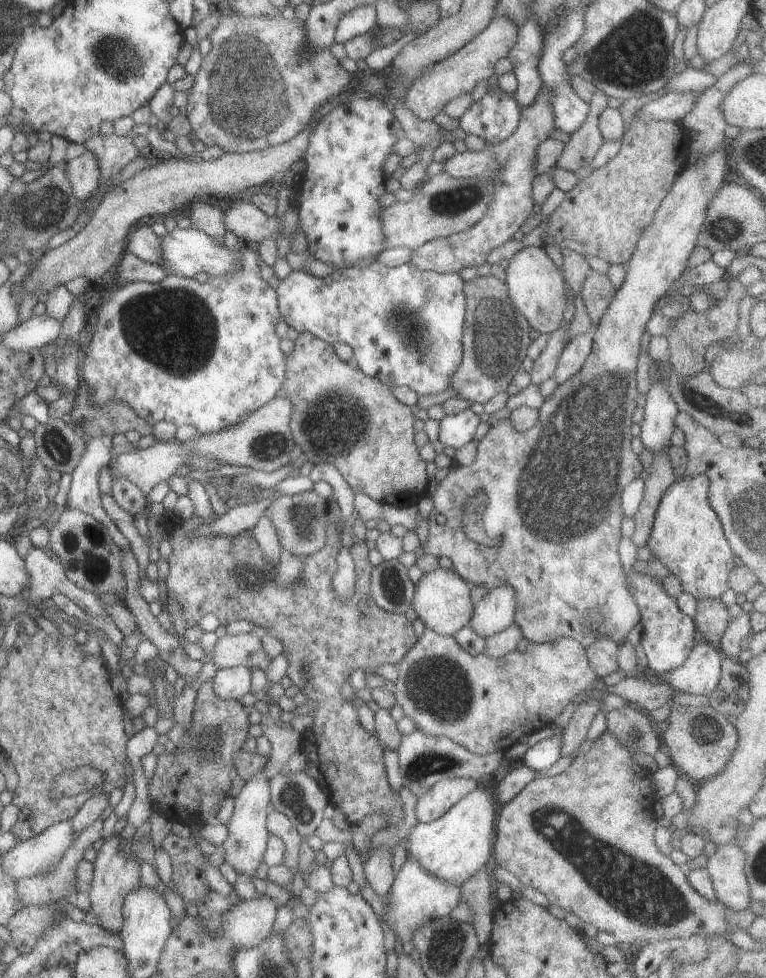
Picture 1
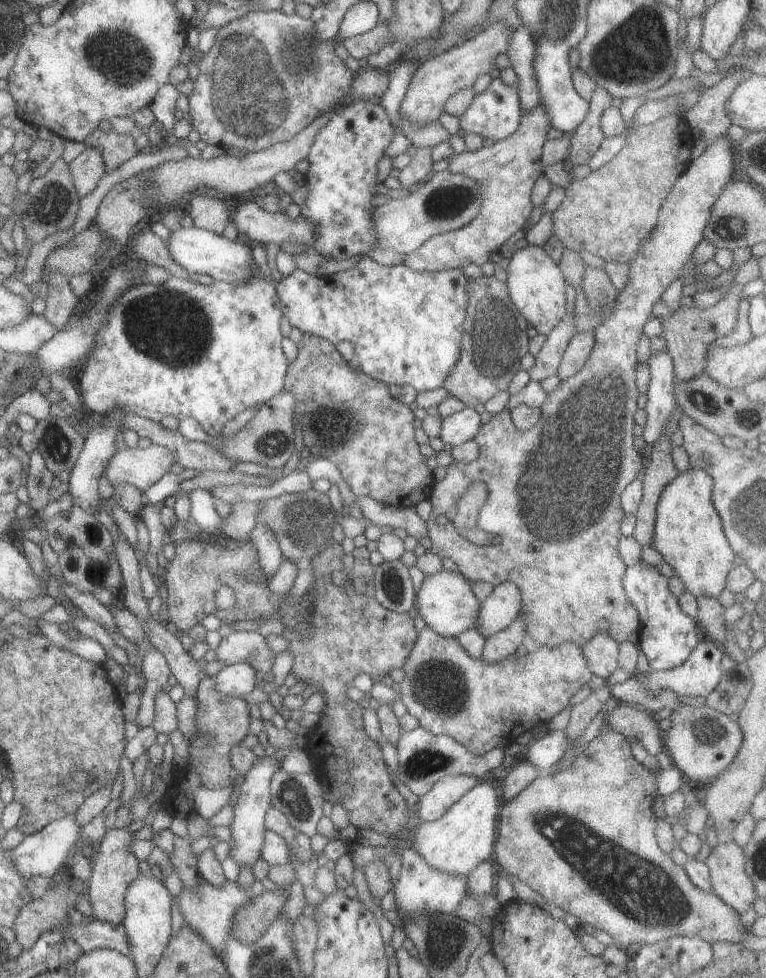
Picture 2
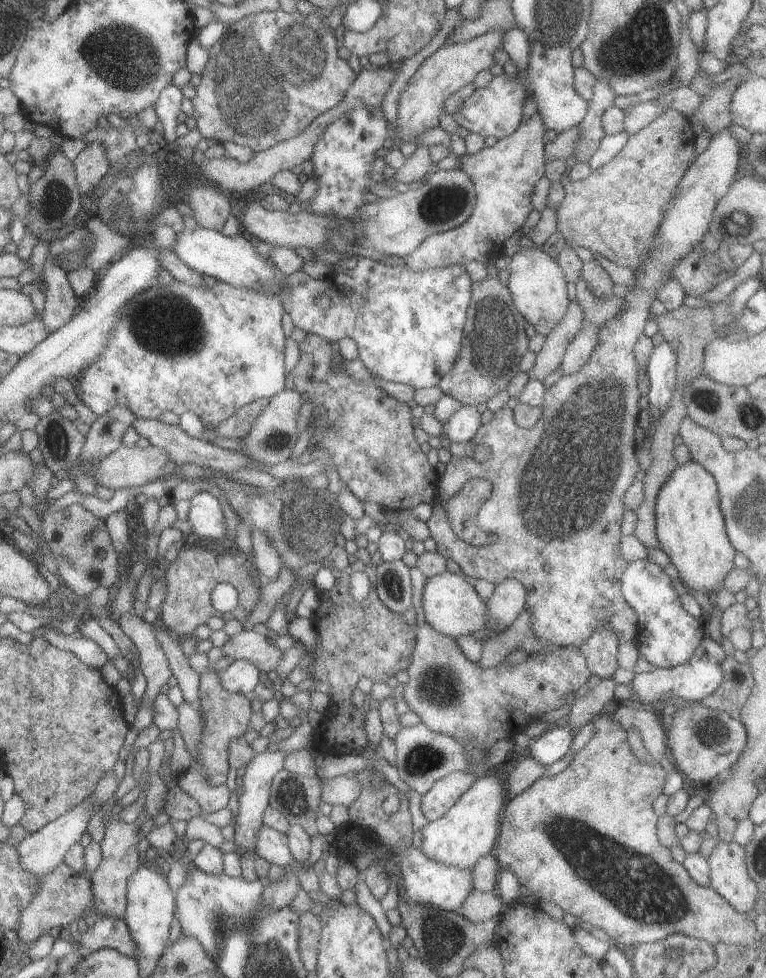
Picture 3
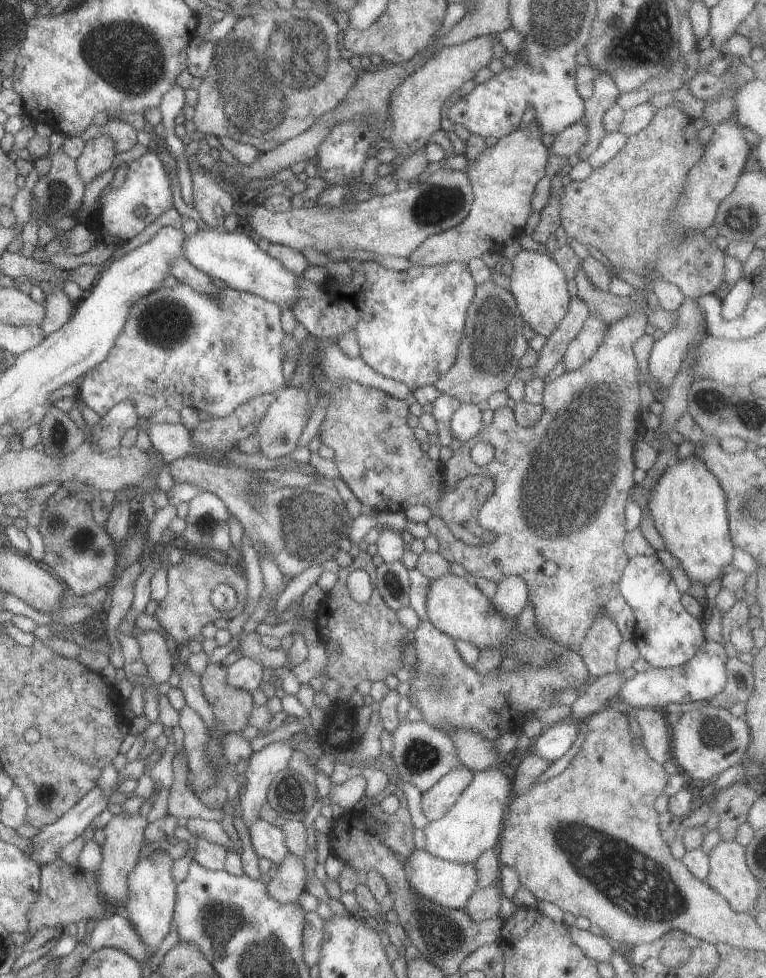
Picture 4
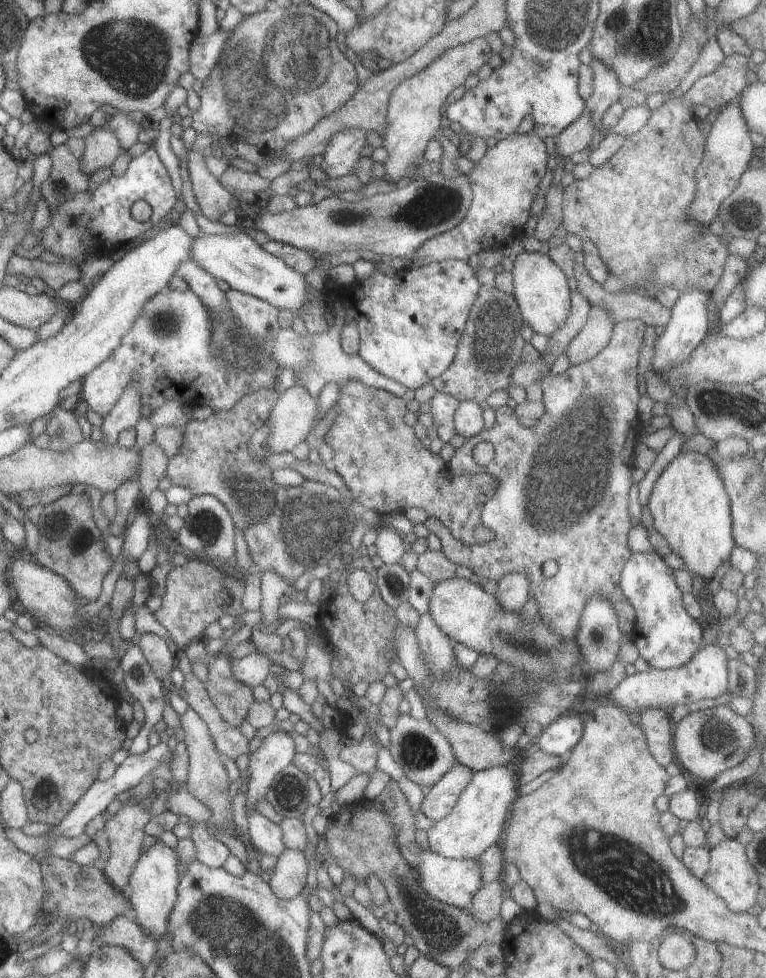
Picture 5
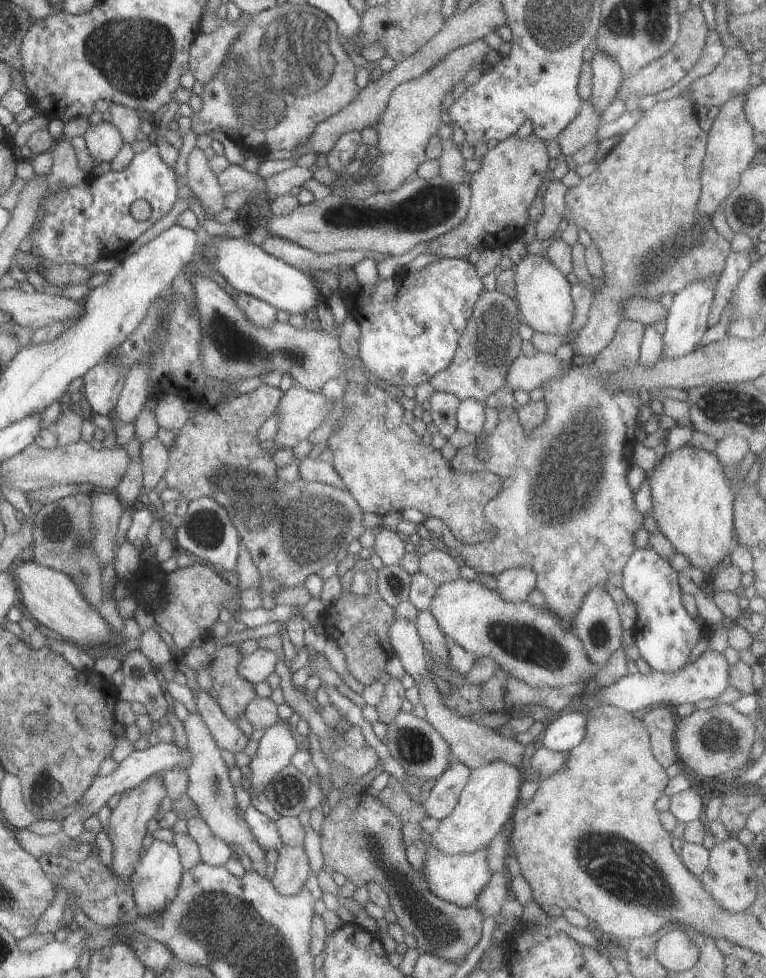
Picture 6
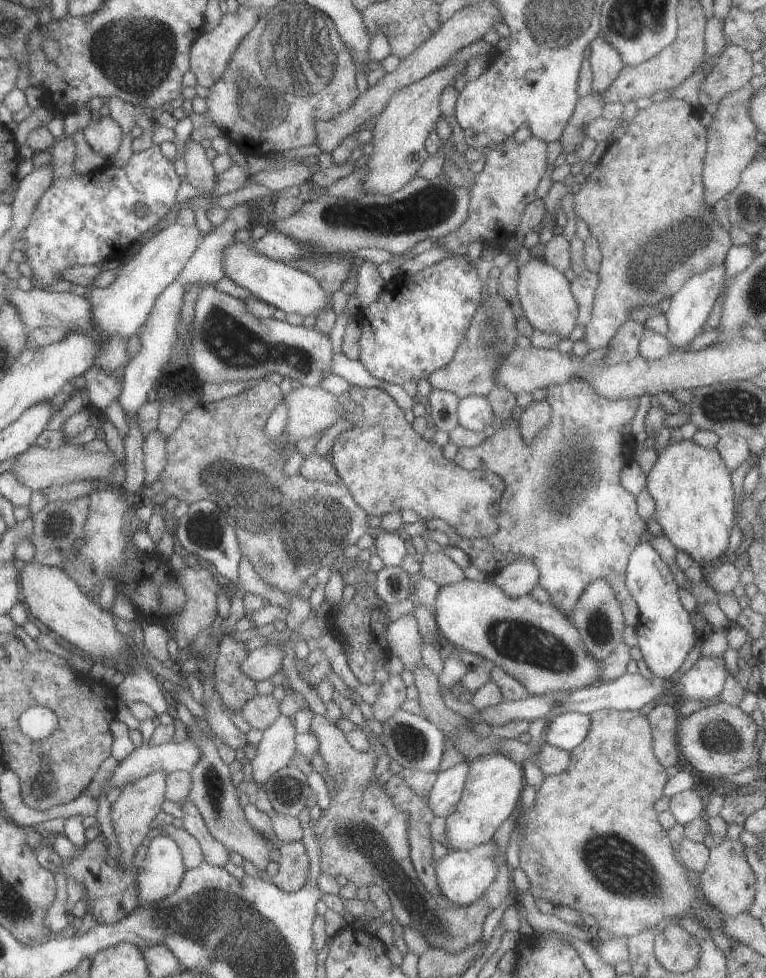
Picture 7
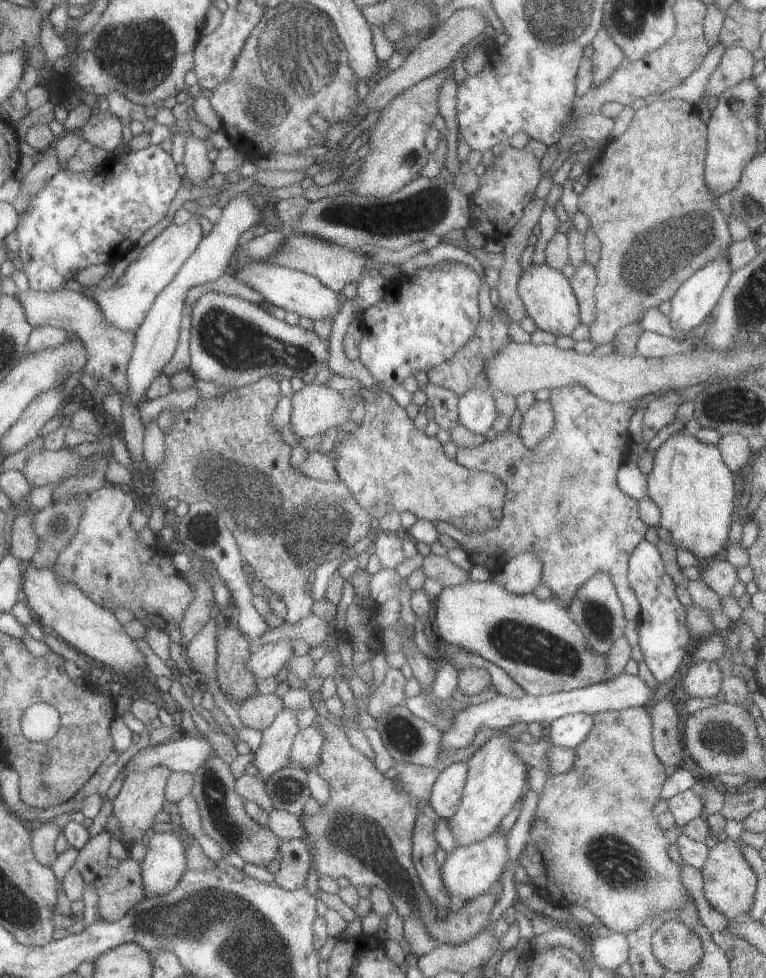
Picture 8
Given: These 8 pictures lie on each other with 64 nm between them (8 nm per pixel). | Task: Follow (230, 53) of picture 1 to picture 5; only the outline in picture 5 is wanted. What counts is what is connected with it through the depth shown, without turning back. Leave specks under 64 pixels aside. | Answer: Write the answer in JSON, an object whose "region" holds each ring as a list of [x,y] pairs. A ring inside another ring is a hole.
{"region":[[[309,4],[270,6],[243,16],[223,42],[216,65],[202,80],[198,91],[199,104],[189,114],[192,118],[190,127],[197,134],[214,138],[223,136],[253,144],[261,154],[283,148],[297,135],[307,132],[320,118],[341,106],[356,90],[358,82],[353,63],[337,49],[338,31],[330,16]]]}

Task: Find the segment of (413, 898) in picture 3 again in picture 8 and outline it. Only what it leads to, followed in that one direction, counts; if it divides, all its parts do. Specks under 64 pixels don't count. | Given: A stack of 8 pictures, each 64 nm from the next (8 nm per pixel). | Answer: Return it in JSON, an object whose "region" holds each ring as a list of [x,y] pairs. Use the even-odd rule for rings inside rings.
{"region":[[[497,828],[479,842],[464,847],[457,845],[451,852],[446,853],[439,867],[439,876],[446,893],[454,904],[466,903],[479,896],[500,878],[504,864],[508,862],[505,843],[506,835],[502,835]]]}

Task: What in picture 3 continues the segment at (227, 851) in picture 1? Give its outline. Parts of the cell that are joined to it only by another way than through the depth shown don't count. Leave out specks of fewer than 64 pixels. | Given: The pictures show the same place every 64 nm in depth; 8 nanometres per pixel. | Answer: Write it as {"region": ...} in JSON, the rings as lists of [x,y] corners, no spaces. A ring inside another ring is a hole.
{"region":[[[281,749],[275,752],[263,751],[261,754],[254,754],[253,758],[247,763],[245,773],[241,776],[241,794],[238,796],[237,814],[235,814],[234,834],[231,840],[236,846],[239,856],[247,852],[250,858],[255,858],[254,846],[256,845],[257,831],[262,825],[262,814],[269,804],[269,789],[271,778],[282,767],[282,762],[286,757],[286,752]]]}

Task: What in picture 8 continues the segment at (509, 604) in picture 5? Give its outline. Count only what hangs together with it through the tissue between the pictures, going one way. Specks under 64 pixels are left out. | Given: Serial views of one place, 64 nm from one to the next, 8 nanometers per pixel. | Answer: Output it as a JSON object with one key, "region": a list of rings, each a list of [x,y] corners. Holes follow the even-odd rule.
{"region":[[[519,553],[506,562],[501,573],[491,578],[508,593],[524,595],[530,593],[540,582],[542,564],[533,553]]]}

